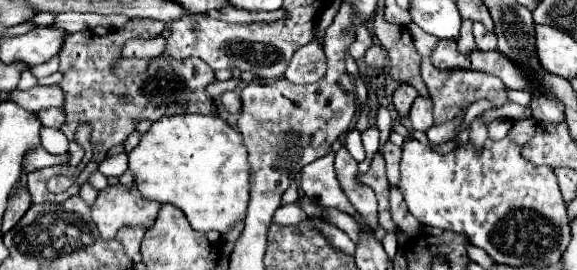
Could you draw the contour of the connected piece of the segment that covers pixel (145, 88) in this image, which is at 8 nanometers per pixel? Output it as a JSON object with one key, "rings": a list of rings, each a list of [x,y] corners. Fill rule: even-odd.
{"rings":[[[128,19],[128,23],[116,31],[108,31],[106,35],[96,35],[92,31],[78,31],[64,37],[64,45],[60,49],[60,73],[64,79],[58,83],[58,87],[64,91],[64,105],[62,111],[66,115],[64,125],[60,131],[66,131],[68,139],[74,137],[74,129],[82,123],[88,123],[94,127],[92,133],[92,147],[94,157],[86,165],[86,169],[80,173],[76,183],[64,191],[64,193],[50,193],[46,189],[46,181],[50,179],[50,169],[38,169],[34,173],[28,173],[28,191],[32,195],[32,203],[62,203],[72,195],[78,195],[80,187],[88,183],[90,175],[98,169],[98,163],[104,161],[110,147],[120,145],[126,141],[130,131],[142,121],[158,121],[160,117],[170,115],[186,115],[186,113],[200,113],[200,115],[212,115],[216,109],[216,103],[204,95],[204,87],[214,81],[212,69],[202,59],[156,59],[152,61],[150,69],[142,75],[128,77],[128,79],[116,79],[112,75],[112,63],[120,59],[122,45],[132,37],[158,37],[164,31],[164,23],[154,19]],[[128,97],[128,103],[122,103],[120,99]]]}

